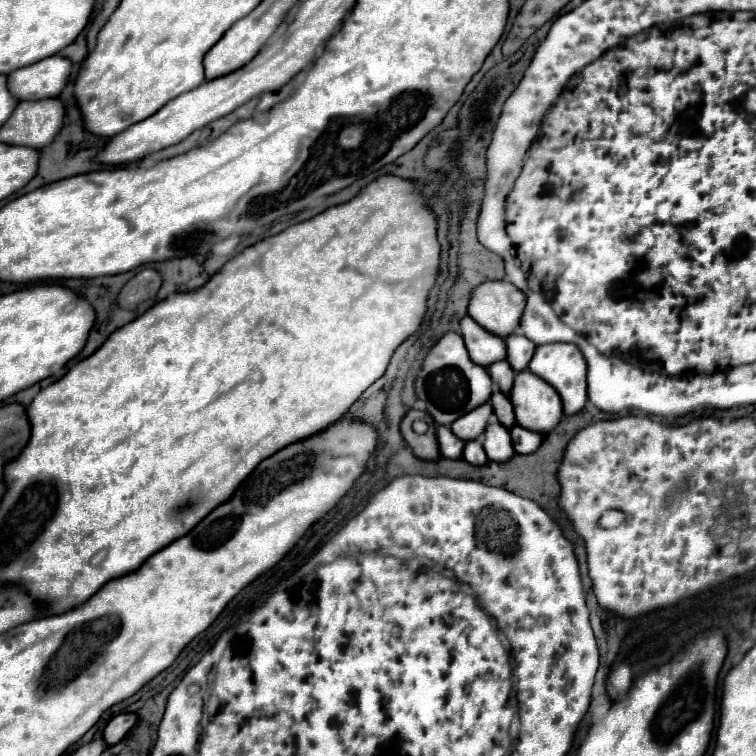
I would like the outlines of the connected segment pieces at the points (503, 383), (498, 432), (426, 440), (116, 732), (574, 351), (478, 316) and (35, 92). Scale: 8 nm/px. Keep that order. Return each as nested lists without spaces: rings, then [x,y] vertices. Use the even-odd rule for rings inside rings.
[[[504,360],[500,364],[492,364],[492,368],[488,372],[490,372],[494,384],[498,386],[498,390],[504,396],[508,396],[510,390],[512,390],[512,384],[514,384],[514,376],[516,376],[516,372],[512,372],[512,368],[508,366],[508,362]]]
[[[492,420],[484,432],[484,450],[492,462],[508,462],[516,454],[510,432],[496,420]]]
[[[410,410],[402,424],[402,436],[408,442],[408,446],[414,450],[414,454],[422,460],[440,460],[440,448],[438,448],[438,440],[436,440],[436,426],[434,420],[430,418],[428,412],[420,412],[420,410]],[[414,420],[424,420],[428,424],[428,432],[426,434],[416,434],[412,430],[412,422]]]
[[[126,712],[126,714],[114,716],[114,718],[108,722],[106,730],[104,730],[104,740],[106,740],[106,744],[108,744],[108,746],[118,744],[118,742],[134,728],[136,722],[138,722],[138,716],[136,716],[134,712]]]
[[[548,344],[548,346],[538,346],[532,358],[532,364],[528,366],[532,374],[540,376],[542,380],[546,380],[548,384],[552,384],[552,388],[556,388],[556,392],[562,398],[562,406],[564,406],[564,414],[572,416],[576,412],[580,412],[588,400],[588,392],[586,392],[586,360],[582,356],[582,352],[578,350],[578,346],[574,344]]]
[[[506,280],[484,282],[468,306],[468,314],[488,332],[500,338],[508,338],[520,324],[526,308],[526,296]]]
[[[50,56],[10,74],[10,88],[18,100],[58,96],[72,74],[72,62],[64,56]]]

